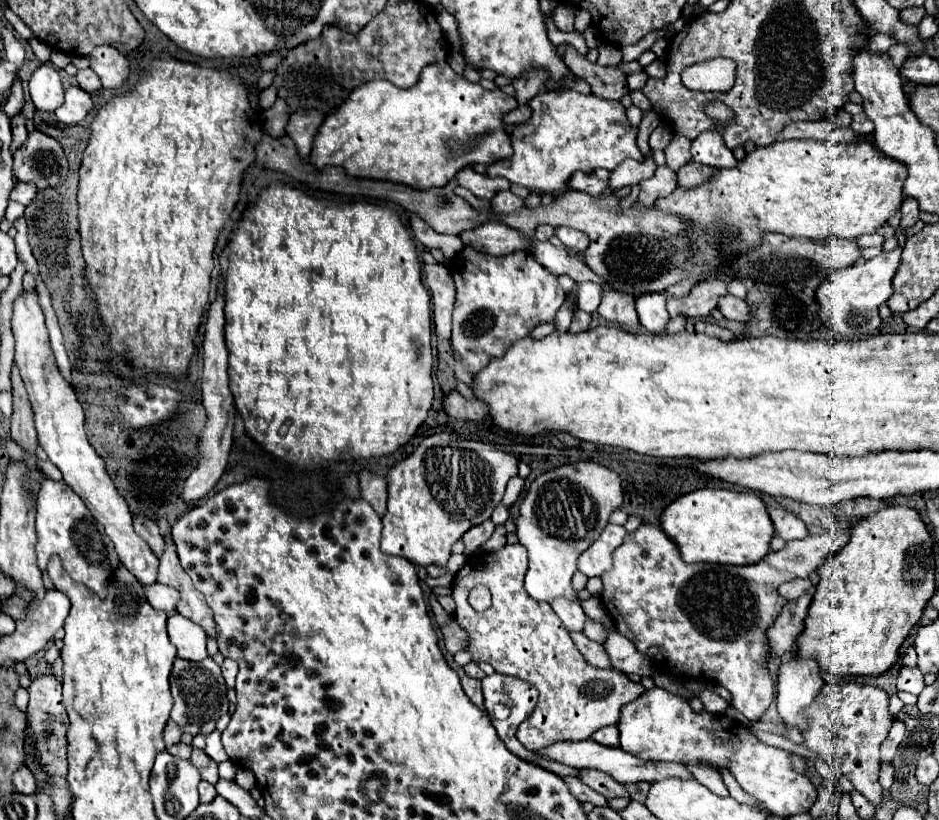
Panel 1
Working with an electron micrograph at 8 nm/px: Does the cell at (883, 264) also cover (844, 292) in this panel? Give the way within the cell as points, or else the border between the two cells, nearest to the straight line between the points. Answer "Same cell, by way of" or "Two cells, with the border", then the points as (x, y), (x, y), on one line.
Same cell, by way of (871, 283)

